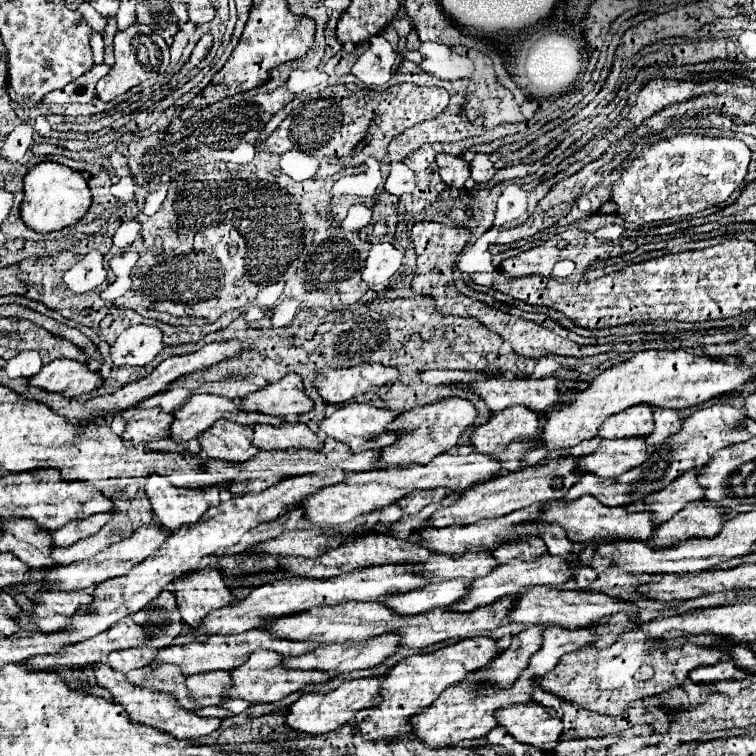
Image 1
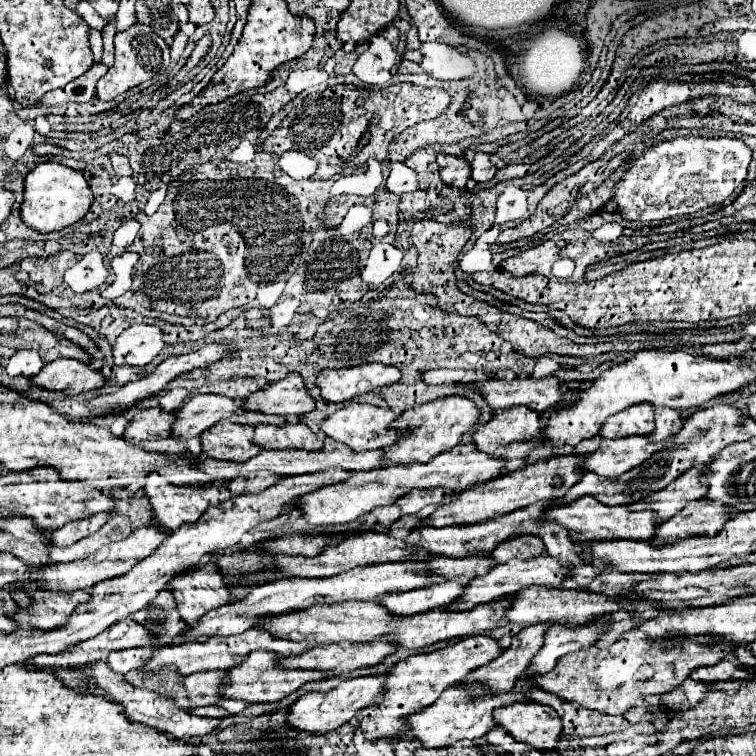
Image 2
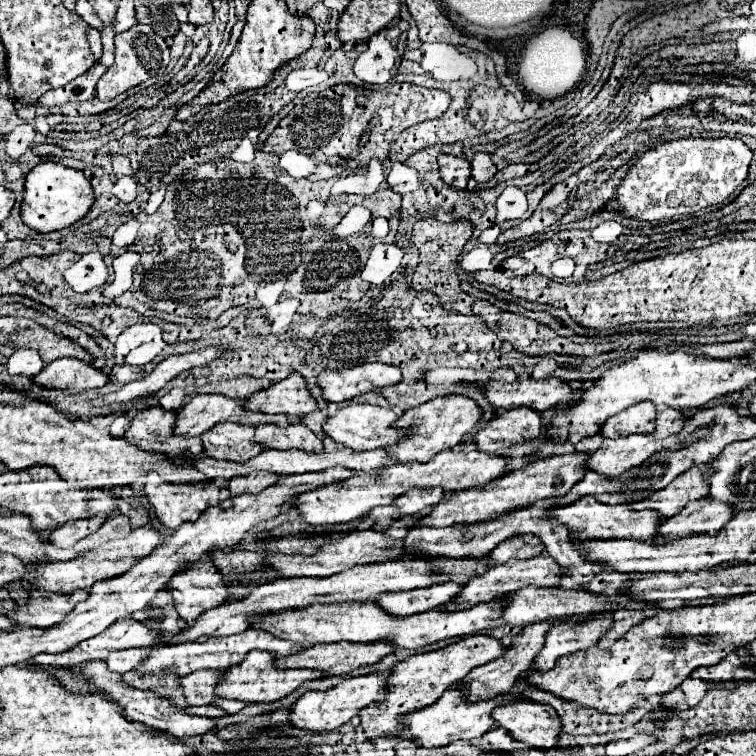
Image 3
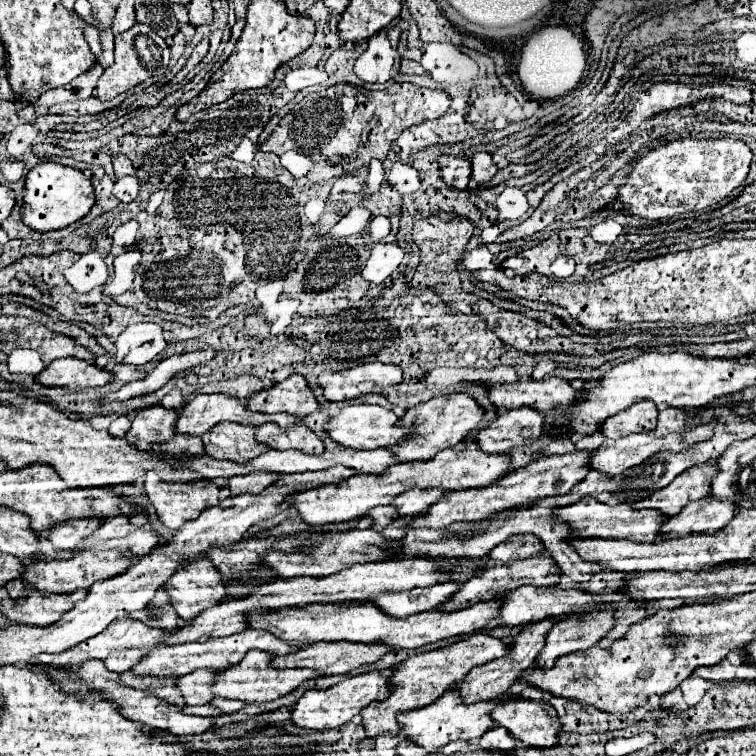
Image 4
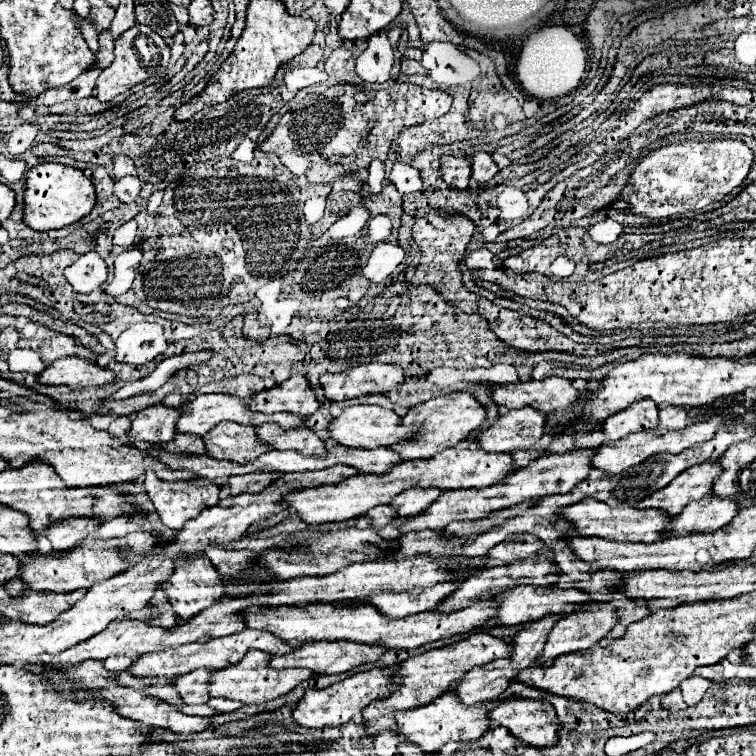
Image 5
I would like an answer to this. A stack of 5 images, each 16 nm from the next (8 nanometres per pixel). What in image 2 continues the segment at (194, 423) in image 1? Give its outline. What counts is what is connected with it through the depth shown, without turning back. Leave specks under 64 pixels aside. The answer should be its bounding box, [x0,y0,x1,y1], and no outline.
[172,394,286,438]

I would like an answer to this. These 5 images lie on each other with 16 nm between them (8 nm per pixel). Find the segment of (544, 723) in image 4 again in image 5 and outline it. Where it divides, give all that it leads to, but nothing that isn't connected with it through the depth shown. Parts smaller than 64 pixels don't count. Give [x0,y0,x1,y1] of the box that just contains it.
[490,698,560,748]

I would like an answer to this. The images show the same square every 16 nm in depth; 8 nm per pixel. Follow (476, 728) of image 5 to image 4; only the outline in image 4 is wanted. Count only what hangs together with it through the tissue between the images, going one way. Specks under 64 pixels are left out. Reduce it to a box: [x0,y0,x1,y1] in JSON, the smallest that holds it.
[400,688,514,750]

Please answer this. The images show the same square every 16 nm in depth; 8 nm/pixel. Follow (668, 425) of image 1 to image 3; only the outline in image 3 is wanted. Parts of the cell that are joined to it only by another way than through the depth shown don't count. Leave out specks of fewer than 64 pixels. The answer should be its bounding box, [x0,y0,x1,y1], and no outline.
[654,406,686,440]

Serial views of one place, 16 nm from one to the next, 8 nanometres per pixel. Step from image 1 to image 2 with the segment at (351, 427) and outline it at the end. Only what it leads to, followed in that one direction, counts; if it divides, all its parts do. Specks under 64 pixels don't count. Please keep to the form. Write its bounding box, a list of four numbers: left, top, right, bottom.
[320,402,400,452]

